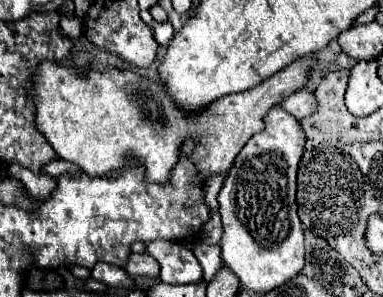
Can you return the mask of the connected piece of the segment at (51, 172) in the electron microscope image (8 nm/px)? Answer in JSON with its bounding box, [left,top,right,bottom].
[40,158,78,178]

